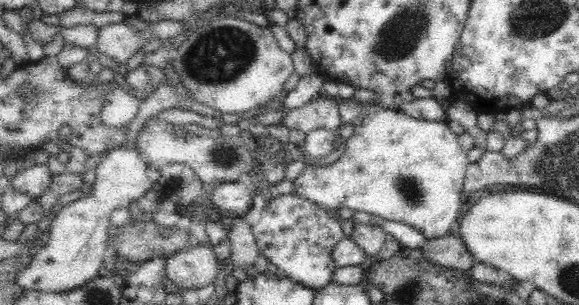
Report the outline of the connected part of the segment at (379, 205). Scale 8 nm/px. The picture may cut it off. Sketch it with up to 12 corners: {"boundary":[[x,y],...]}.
{"boundary":[[364,103],[294,193],[453,232],[469,159],[448,122]]}

